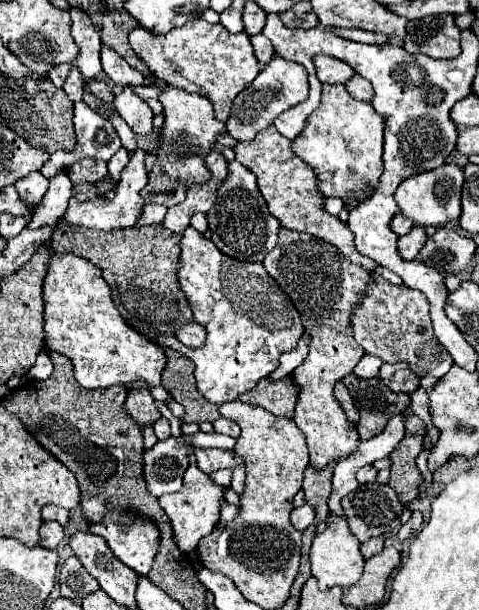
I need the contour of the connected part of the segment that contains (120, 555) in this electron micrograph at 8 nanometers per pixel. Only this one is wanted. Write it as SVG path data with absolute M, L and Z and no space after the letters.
M112 514L108 522L88 526L88 530L102 536L112 554L136 574L148 574L152 558L156 556L156 526L148 526L148 522L128 522L128 514L120 514L120 518Z

